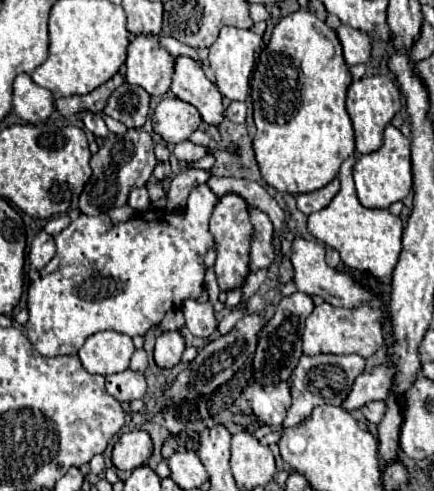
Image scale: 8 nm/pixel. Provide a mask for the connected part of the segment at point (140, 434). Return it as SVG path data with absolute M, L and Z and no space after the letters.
M131 430L121 434L113 446L113 464L123 472L131 472L137 466L147 464L153 452L153 442L145 430Z

